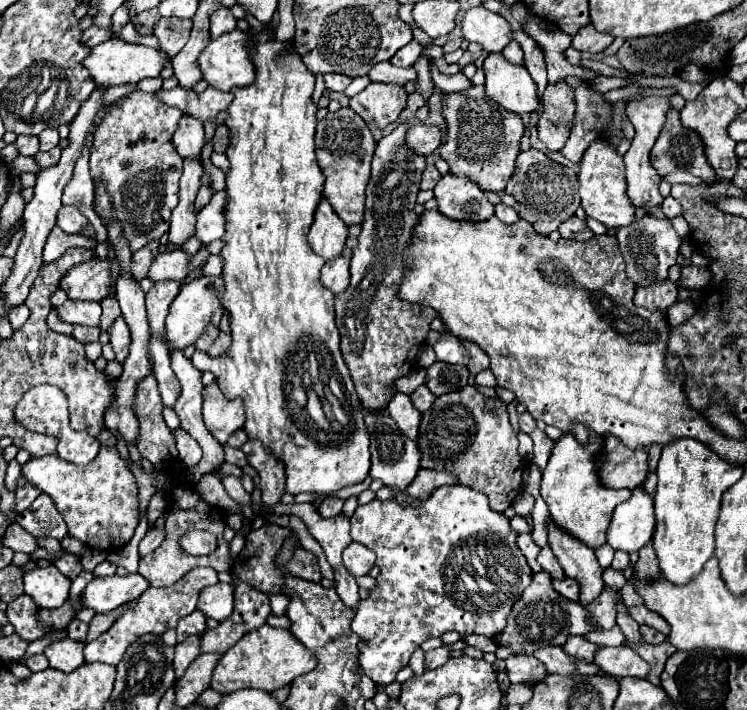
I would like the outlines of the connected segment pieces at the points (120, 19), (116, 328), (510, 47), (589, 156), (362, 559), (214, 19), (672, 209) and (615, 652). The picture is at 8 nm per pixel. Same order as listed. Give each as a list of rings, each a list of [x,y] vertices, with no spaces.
[[[124,5],[115,11],[114,15],[112,15],[112,31],[114,31],[114,35],[120,35],[120,31],[128,25],[128,11],[124,9]]]
[[[122,315],[112,323],[108,335],[110,335],[110,343],[112,343],[112,349],[116,353],[118,363],[124,363],[128,347],[130,347],[130,329],[128,329],[128,325],[126,325]]]
[[[512,41],[512,43],[508,43],[506,47],[504,47],[504,51],[502,51],[502,55],[510,61],[510,63],[514,63],[514,65],[522,65],[524,61],[522,61],[522,49],[520,49],[520,45],[516,43],[516,41]]]
[[[596,141],[594,145],[590,145],[590,149],[586,149],[586,153],[580,161],[578,181],[580,181],[582,207],[584,207],[588,217],[604,223],[608,229],[626,227],[634,221],[634,205],[628,199],[624,161],[610,143]]]
[[[352,541],[346,549],[344,549],[344,567],[350,571],[350,575],[358,577],[358,575],[366,575],[372,567],[374,567],[374,553],[366,547],[360,545],[358,541]]]
[[[220,5],[220,7],[214,11],[214,15],[210,15],[210,37],[216,39],[216,37],[220,37],[222,33],[232,31],[232,29],[236,29],[236,19],[234,19],[234,15],[230,13],[230,7]]]
[[[666,197],[664,199],[664,203],[662,203],[662,209],[664,209],[664,215],[668,217],[668,219],[674,219],[674,217],[678,217],[680,215],[680,203],[674,199],[674,197]]]
[[[602,645],[602,647],[598,647],[598,651],[594,655],[594,663],[602,671],[606,671],[618,679],[622,679],[622,677],[646,677],[648,669],[650,669],[648,663],[628,645],[620,645],[620,647]]]

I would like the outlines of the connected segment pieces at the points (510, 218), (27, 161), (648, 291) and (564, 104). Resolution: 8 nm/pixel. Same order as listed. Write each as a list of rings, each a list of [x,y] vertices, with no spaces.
[[[496,205],[496,217],[504,223],[518,221],[518,213],[512,207],[506,207],[506,205]]]
[[[16,157],[12,163],[10,163],[10,173],[14,175],[14,177],[18,177],[18,175],[22,175],[22,173],[26,173],[26,171],[30,171],[30,173],[38,173],[38,167],[36,167],[36,161],[32,159],[32,157]]]
[[[664,279],[646,287],[638,287],[634,295],[634,303],[638,307],[662,309],[666,313],[666,309],[676,301],[676,295],[678,295],[678,287],[670,279]]]
[[[566,81],[548,85],[544,91],[544,113],[538,121],[538,137],[550,151],[560,151],[570,135],[576,111],[574,89]]]

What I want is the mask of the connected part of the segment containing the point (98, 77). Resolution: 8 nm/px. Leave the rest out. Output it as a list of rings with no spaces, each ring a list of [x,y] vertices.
[[[112,37],[110,41],[104,41],[96,47],[92,47],[92,53],[86,57],[84,67],[90,71],[96,85],[102,87],[114,87],[122,83],[138,83],[144,77],[160,77],[160,71],[170,61],[170,55],[164,49],[144,47],[136,43],[128,43],[120,37]]]

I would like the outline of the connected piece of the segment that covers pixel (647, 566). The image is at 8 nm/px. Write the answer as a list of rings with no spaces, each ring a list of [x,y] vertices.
[[[652,543],[646,545],[646,547],[642,547],[638,553],[640,553],[640,559],[636,563],[634,577],[638,577],[640,581],[658,581],[660,569],[658,569],[658,559],[654,557]]]

